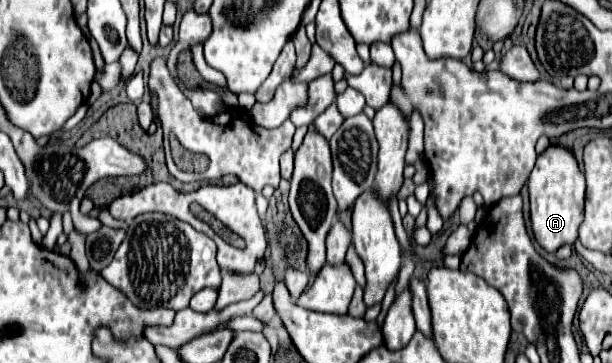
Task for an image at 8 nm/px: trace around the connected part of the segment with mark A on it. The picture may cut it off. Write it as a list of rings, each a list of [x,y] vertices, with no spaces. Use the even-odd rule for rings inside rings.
[[[550,146],[538,156],[534,170],[528,176],[530,196],[530,222],[536,242],[546,252],[556,252],[564,244],[574,244],[578,238],[578,226],[584,220],[584,174],[578,168],[570,150]]]

